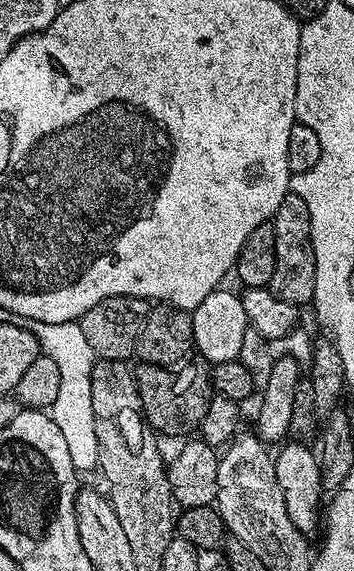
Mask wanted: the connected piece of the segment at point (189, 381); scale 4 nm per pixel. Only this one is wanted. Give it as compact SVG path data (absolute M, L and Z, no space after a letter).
M194 357L181 365L145 361L137 365L139 367L135 366L133 372L138 396L142 402L142 415L152 430L162 437L186 435L189 431L197 432L215 394L211 364L201 357Z

